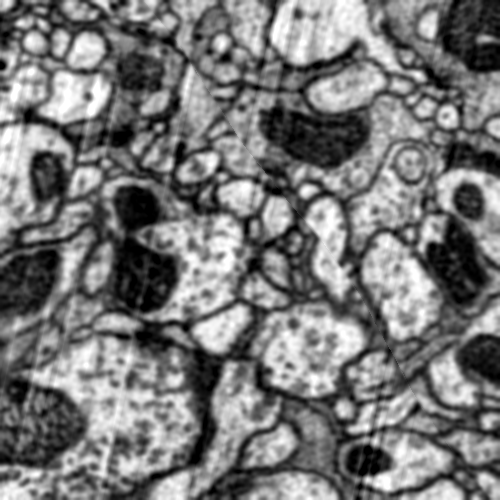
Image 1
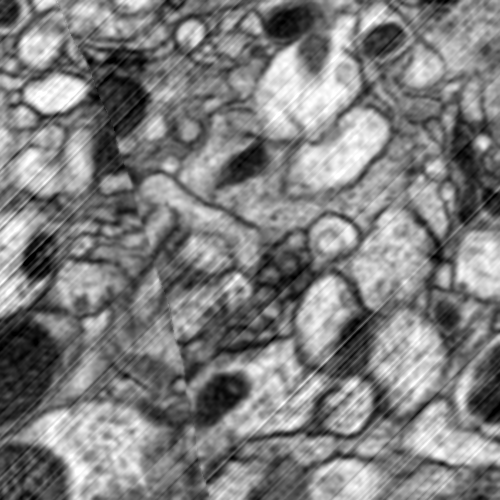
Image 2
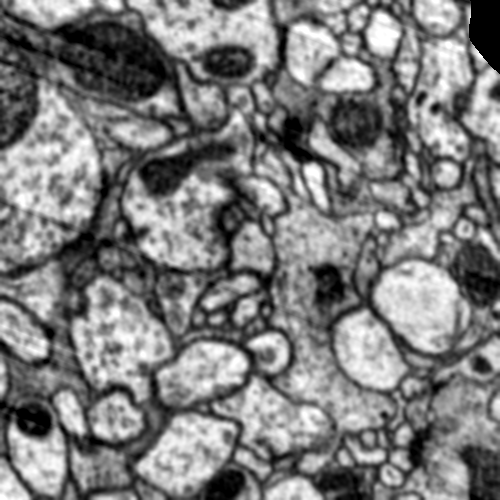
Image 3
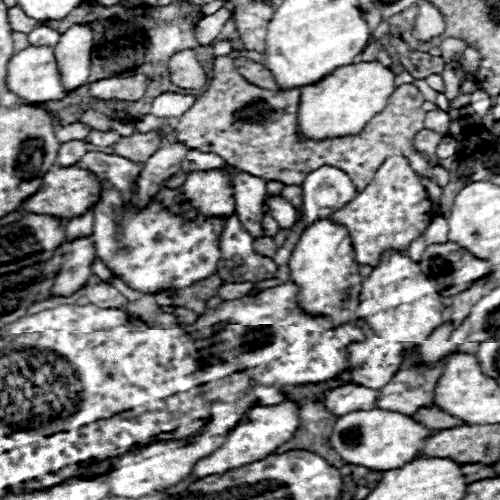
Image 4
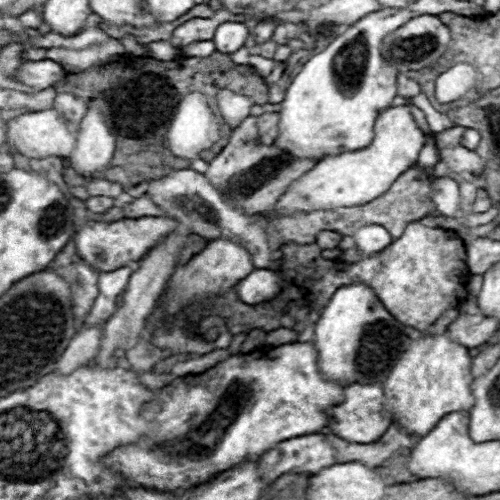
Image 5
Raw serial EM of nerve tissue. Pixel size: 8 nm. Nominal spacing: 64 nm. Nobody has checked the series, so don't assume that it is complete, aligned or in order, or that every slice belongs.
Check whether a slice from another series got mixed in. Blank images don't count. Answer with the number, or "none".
none

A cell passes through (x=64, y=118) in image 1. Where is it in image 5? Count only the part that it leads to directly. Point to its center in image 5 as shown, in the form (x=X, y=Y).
(x=43, y=135)

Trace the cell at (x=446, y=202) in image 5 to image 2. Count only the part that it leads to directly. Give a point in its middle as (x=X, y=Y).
(x=426, y=193)

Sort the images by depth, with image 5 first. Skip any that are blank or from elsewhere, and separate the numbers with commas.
5, 2, 4, 3, 1

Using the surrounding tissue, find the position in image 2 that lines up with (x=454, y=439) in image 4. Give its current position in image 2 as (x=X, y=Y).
(x=433, y=483)

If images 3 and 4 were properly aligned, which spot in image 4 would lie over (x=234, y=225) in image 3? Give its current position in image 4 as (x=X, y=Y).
(x=192, y=191)

